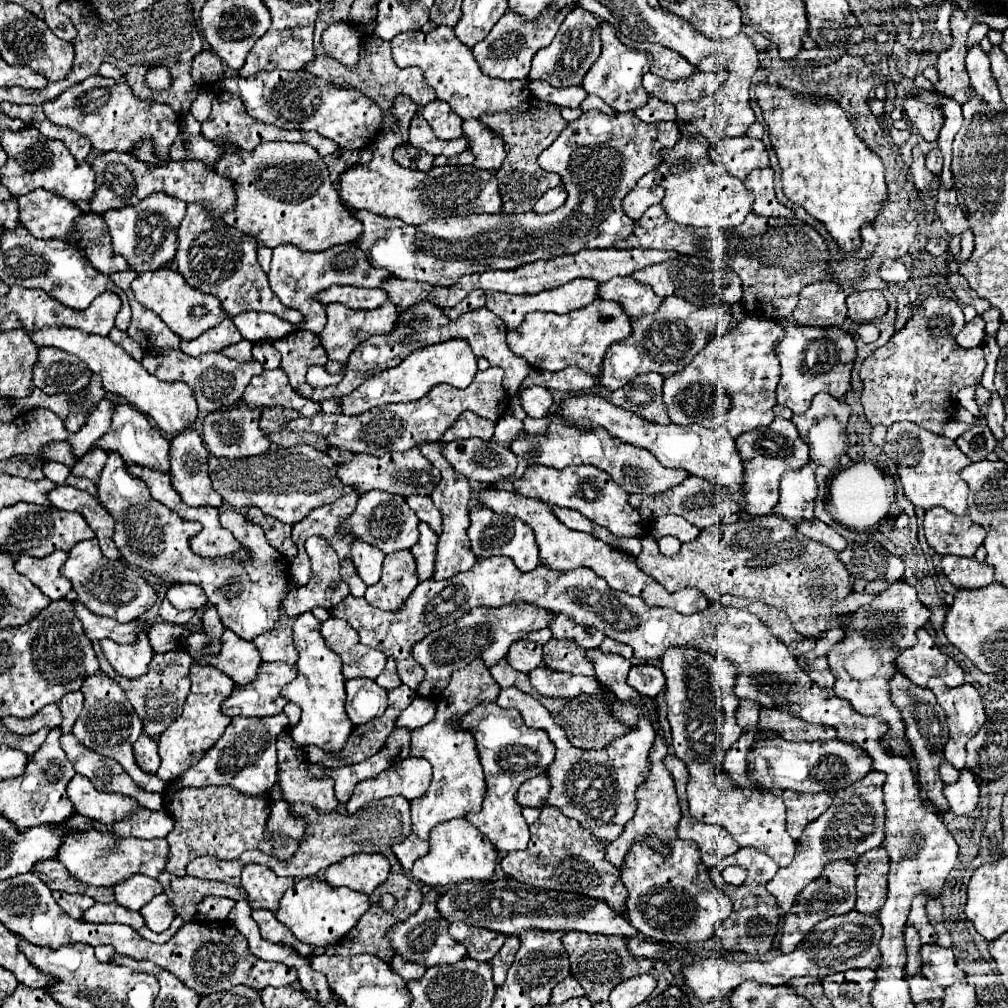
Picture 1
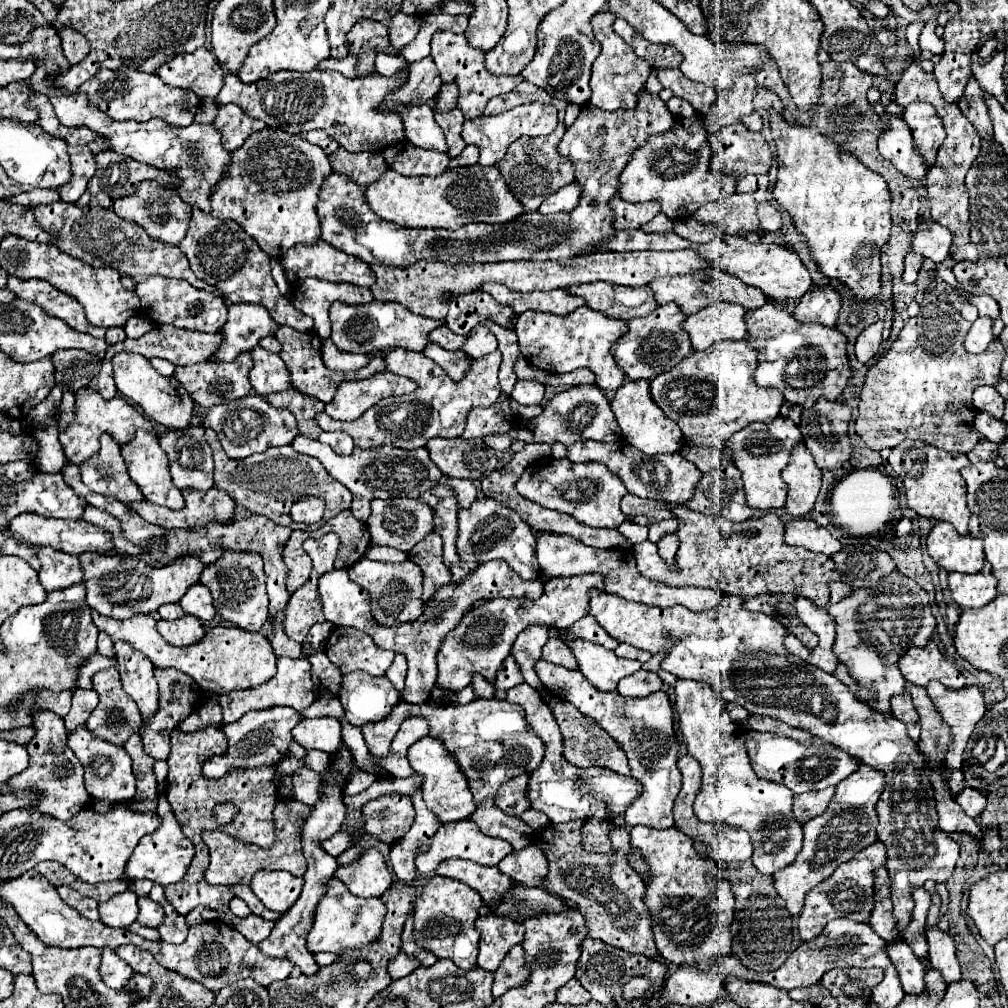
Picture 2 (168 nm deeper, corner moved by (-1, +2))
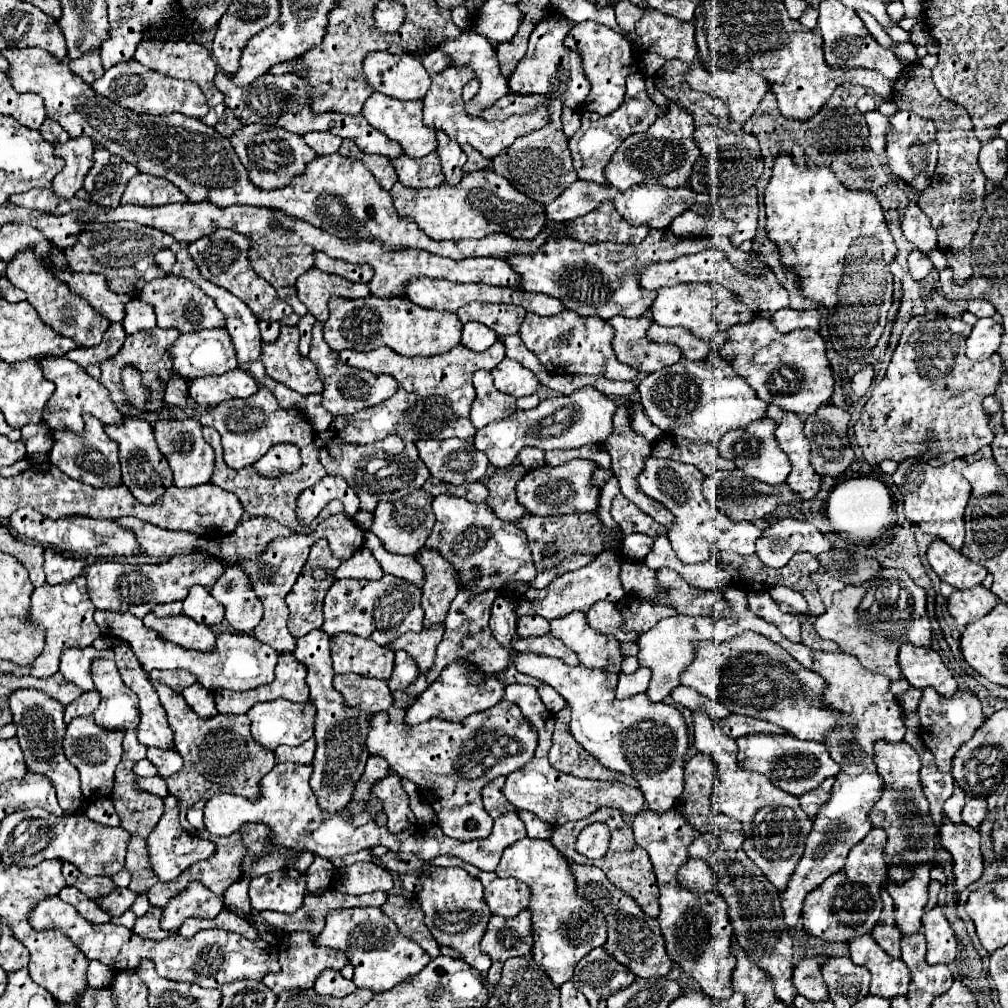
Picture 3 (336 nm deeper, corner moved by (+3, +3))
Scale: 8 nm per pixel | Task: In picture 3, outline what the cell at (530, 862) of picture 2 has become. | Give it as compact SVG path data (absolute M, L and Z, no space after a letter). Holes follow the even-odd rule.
M522 838L504 850L502 860L496 868L500 878L514 876L526 882L532 890L532 924L534 924L534 950L532 956L542 964L556 986L572 978L574 966L598 946L604 946L608 936L608 926L600 908L594 908L586 898L576 894L576 880L562 858L562 854L552 846L550 840L530 840Z

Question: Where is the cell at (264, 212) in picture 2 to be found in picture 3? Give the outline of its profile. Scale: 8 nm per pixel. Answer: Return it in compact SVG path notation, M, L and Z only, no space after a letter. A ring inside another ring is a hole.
M248 124L236 130L230 136L230 142L240 158L240 162L250 172L250 180L254 186L262 190L272 190L288 184L292 176L300 174L304 166L310 162L310 158L316 156L316 152L304 142L300 134L292 134L286 130L280 130L276 126L264 126L264 124Z

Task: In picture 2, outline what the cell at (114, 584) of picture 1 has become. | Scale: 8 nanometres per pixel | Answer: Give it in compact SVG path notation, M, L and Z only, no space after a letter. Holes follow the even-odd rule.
M84 553L80 555L80 569L84 573L82 583L86 585L86 601L90 609L100 615L108 615L114 619L128 619L138 613L152 613L164 603L178 603L180 595L194 583L198 583L200 571L204 565L196 557L182 557L172 565L150 565L142 559L122 557L122 555L100 555L100 553Z

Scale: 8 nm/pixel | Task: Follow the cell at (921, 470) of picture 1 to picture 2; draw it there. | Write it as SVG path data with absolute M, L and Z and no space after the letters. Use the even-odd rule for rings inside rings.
M900 443L892 449L888 463L892 465L894 473L898 473L904 479L906 499L908 507L916 511L922 517L928 519L944 519L950 521L958 533L968 533L968 505L966 505L966 483L960 475L960 469L970 465L968 457L964 453L952 453L938 449L934 445L922 445L922 447L904 447Z

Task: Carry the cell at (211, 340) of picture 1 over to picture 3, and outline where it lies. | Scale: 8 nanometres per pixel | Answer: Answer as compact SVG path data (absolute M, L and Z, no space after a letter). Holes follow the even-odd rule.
M156 328L156 330L146 330L146 332L140 332L140 334L132 334L126 338L120 354L116 354L116 358L110 358L108 362L102 362L102 376L100 376L100 384L106 386L110 390L110 396L112 400L118 404L130 404L128 396L124 394L124 388L122 388L122 370L126 366L132 366L140 372L142 376L142 386L146 390L150 390L150 398L146 402L146 410L148 412L154 412L154 410L160 410L166 406L164 402L164 390L166 386L160 386L160 384L166 384L170 380L170 370L172 370L172 360L168 356L168 348L172 346L172 342L178 338L178 330L162 330L162 328ZM154 384L154 386L152 386Z

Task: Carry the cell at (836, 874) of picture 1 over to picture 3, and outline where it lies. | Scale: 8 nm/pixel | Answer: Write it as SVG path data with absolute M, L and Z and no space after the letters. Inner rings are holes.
M882 828L870 830L868 838L864 838L860 846L854 846L852 854L848 854L848 866L844 866L840 874L834 874L832 878L828 878L828 882L812 890L812 894L808 894L802 910L802 924L806 934L816 936L824 942L848 942L856 936L872 932L872 928L880 922L880 888L884 878L888 876L884 848L886 832Z

